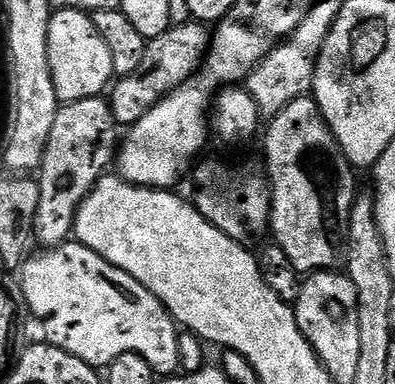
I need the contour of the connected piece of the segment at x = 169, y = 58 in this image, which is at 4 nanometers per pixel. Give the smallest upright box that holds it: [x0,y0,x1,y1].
[108,21,210,128]

